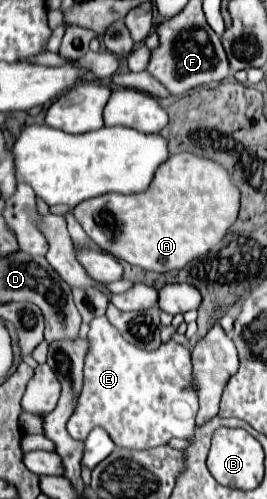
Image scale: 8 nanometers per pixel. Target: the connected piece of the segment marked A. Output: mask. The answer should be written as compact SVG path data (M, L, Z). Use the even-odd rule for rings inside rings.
M181 152L173 154L159 166L149 190L139 194L103 194L85 200L73 208L73 216L83 226L87 236L111 256L149 272L171 272L187 266L191 260L195 260L195 256L203 256L203 252L209 252L215 248L215 244L223 242L223 236L227 236L227 230L239 218L239 208L241 192L227 168L209 158Z

